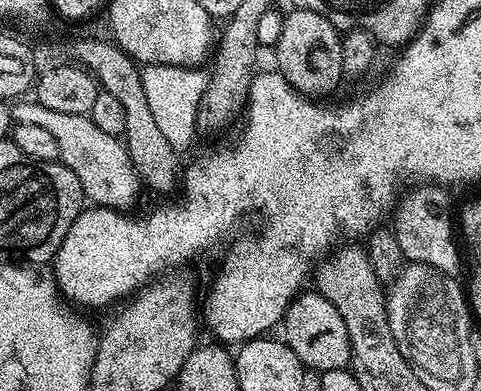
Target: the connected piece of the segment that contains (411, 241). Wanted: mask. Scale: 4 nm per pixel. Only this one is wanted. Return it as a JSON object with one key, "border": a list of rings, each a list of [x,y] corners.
{"border":[[[421,185],[418,186],[406,200],[400,202],[399,208],[396,210],[394,221],[391,224],[393,236],[399,241],[399,249],[403,249],[406,260],[409,263],[422,263],[427,267],[433,267],[436,271],[442,273],[453,273],[453,270],[460,265],[461,259],[463,263],[463,255],[457,252],[458,240],[453,240],[453,231],[455,235],[455,215],[449,212],[449,195],[448,190],[442,189],[437,185]]]}

